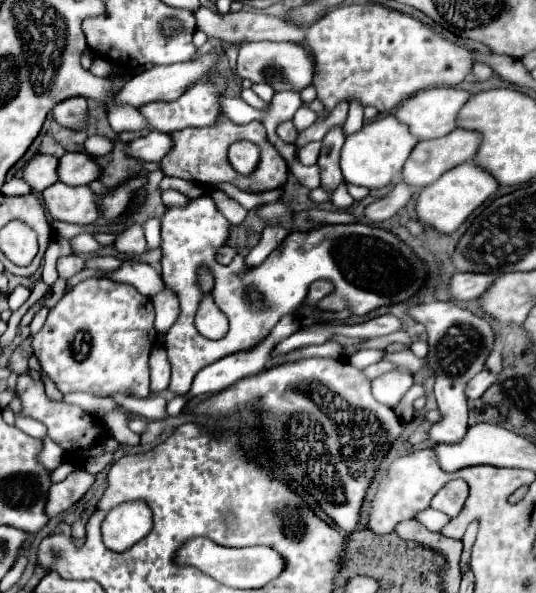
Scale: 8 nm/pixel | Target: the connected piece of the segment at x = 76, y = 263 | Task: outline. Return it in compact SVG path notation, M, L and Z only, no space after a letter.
M70 254L70 256L64 256L64 258L58 258L58 274L68 280L72 278L74 274L78 274L82 268L84 268L84 260L76 254Z

